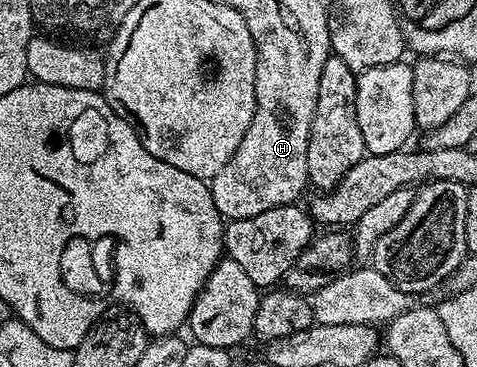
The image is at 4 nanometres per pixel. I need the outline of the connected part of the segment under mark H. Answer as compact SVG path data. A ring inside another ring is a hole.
M324 50L310 52L310 60L302 56L303 63L295 66L271 68L262 66L256 77L256 113L250 122L250 130L246 130L246 138L234 150L230 162L218 170L216 177L210 182L214 206L218 206L220 215L225 221L254 218L254 214L262 214L266 210L274 210L278 206L295 204L301 198L308 182L308 139L312 129L314 110L318 106L318 85L322 78L322 69L326 64Z

